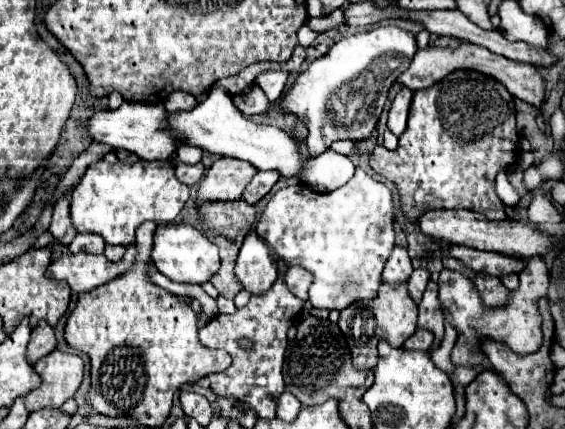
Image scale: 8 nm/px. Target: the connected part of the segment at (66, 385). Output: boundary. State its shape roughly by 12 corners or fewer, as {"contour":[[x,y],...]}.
{"contour":[[56,349],[36,361],[42,385],[30,413],[62,407],[82,383],[84,361]]}

